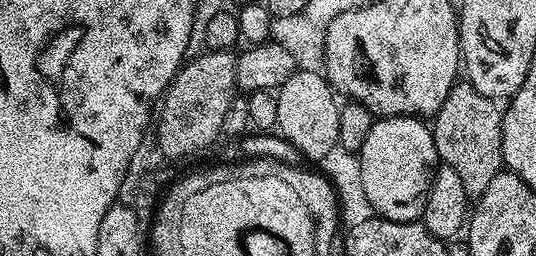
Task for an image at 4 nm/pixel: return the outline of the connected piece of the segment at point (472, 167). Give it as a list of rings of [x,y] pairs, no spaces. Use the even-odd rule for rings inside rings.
[[[469,80],[455,81],[444,107],[432,118],[432,132],[438,160],[441,164],[452,167],[460,181],[464,183],[467,197],[477,199],[488,191],[488,183],[503,172],[502,163],[502,114],[499,102],[493,97],[480,95]]]

